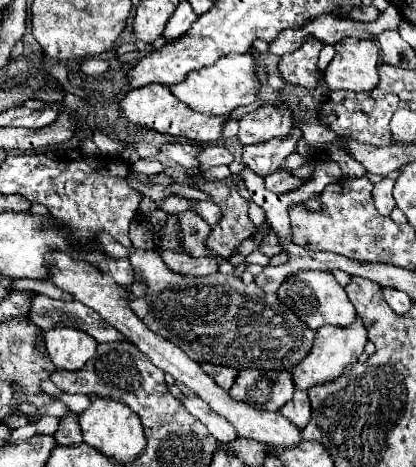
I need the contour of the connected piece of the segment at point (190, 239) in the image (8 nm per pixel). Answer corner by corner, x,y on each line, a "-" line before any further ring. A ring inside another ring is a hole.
190,210
178,214
178,218
180,218
180,230
182,230
180,232
182,248
188,250
190,256
210,256
210,258
216,258
218,262
222,262
222,256
206,250
206,246
204,246
204,240
208,238
208,232
210,232
210,226

